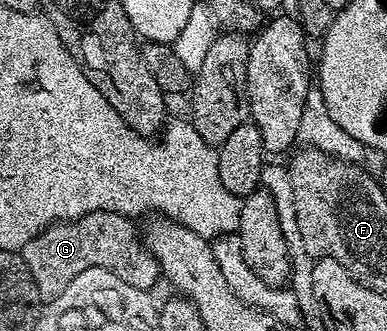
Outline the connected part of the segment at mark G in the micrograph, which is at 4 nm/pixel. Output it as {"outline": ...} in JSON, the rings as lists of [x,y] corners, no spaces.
{"outline":[[[87,213],[74,221],[49,225],[43,229],[22,250],[38,295],[42,299],[56,297],[87,269],[105,269],[118,275],[122,283],[130,283],[130,287],[155,290],[156,280],[162,277],[160,264],[132,225],[135,224],[120,213]]]}

